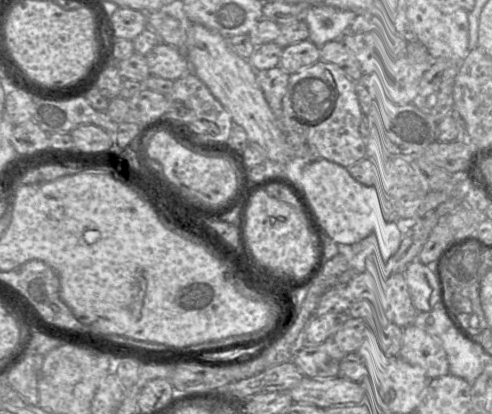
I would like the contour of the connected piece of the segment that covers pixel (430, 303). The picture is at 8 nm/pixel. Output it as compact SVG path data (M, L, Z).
M419 260L410 263L403 271L414 307L430 311L445 301L441 267L425 265Z

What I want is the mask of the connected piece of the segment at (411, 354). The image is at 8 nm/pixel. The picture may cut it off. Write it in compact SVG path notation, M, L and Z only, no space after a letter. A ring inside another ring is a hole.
M415 325L403 328L399 356L420 368L429 379L450 373L447 353L443 346L432 335Z

